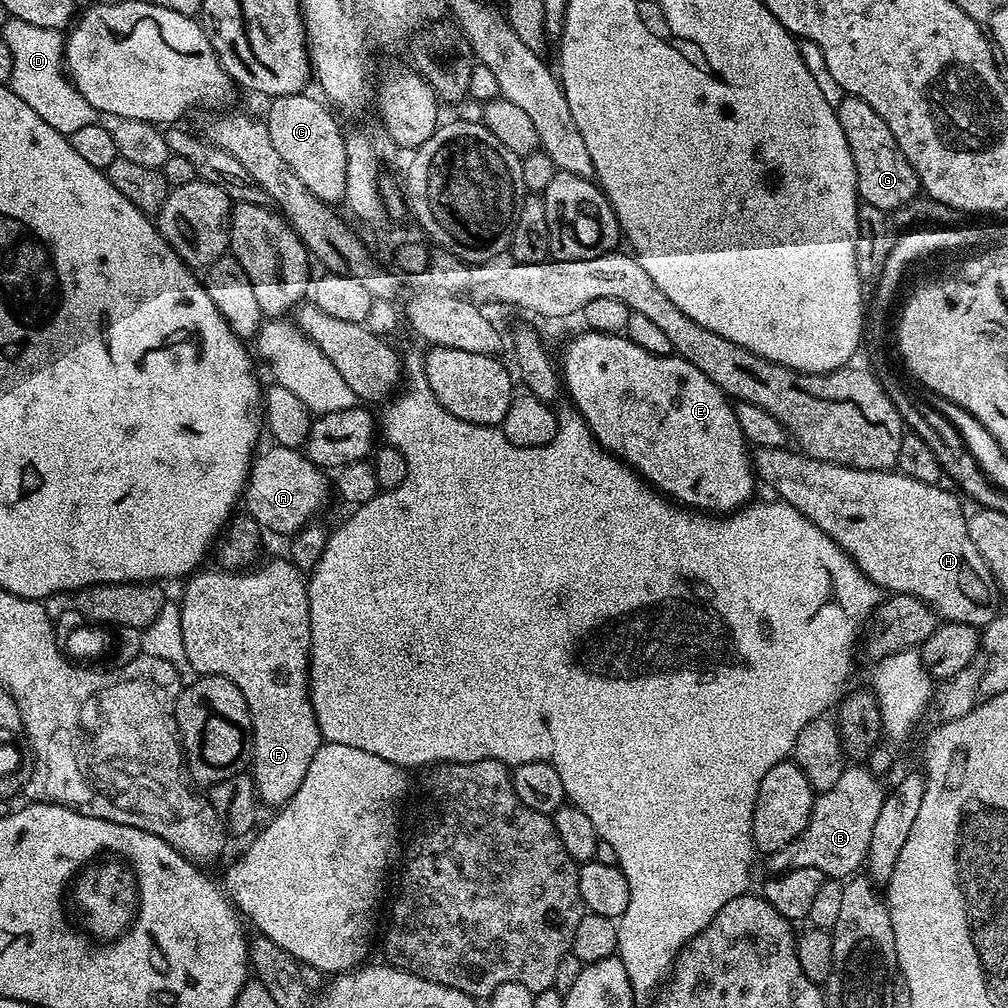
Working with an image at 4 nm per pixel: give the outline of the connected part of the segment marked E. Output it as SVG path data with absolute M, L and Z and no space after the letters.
M591 330L581 331L581 336L576 336L564 348L564 368L562 364L562 384L572 395L571 403L574 405L581 418L587 422L592 434L602 447L607 448L613 456L620 457L629 468L635 470L647 483L651 484L657 492L663 494L669 501L681 506L687 506L692 510L736 510L745 502L751 501L752 487L758 484L758 477L752 467L752 458L749 445L746 443L742 430L738 426L738 418L733 401L724 395L724 391L698 366L686 362L682 357L675 354L670 356L659 356L642 350L642 346L634 346L627 335L613 334L611 332L593 332Z

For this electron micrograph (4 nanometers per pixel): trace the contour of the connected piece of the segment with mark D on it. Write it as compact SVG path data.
M15 18L7 21L2 32L6 46L10 46L10 54L14 58L14 70L10 87L42 122L54 126L63 136L69 137L74 130L82 126L97 123L98 113L86 98L76 89L67 71L64 60L65 37L55 28L39 28Z

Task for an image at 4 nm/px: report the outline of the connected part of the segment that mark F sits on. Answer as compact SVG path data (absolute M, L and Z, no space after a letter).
M291 559L272 560L251 570L204 572L187 577L184 600L180 606L180 637L184 643L183 659L196 674L225 676L242 690L252 719L252 755L250 775L256 783L261 805L283 806L302 786L322 737L314 714L312 693L308 690L308 662L312 659L312 619L308 605L305 573Z

